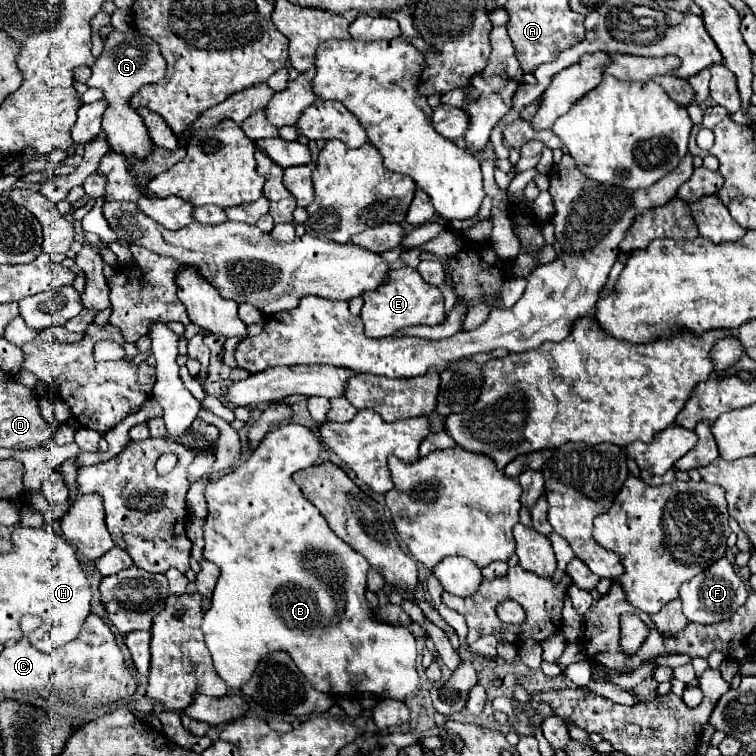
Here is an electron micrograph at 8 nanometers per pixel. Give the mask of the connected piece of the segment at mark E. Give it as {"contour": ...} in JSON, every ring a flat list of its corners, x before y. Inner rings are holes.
{"contour":[[402,267,390,273,390,281,380,285,380,289,362,295,364,305,360,311,360,319,364,323,366,337,388,337,396,331,410,325,438,325,444,321,444,297,440,287,426,283,416,269]]}

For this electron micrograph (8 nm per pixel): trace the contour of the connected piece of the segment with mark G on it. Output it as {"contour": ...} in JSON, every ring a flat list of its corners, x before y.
{"contour":[[114,31,106,37,102,55,92,65,92,77,88,79,86,85,104,91,104,99,108,107,104,111,102,129,104,129,106,141,110,143,114,151,124,153,124,155,142,157,142,159,152,151,154,145,148,137,146,125,142,123,140,115,134,109,130,109,130,99,134,93,140,91,142,85,160,81,164,73,166,73,166,61,160,53,158,43,152,41,150,37,144,37,136,31,126,31,126,33]]}

